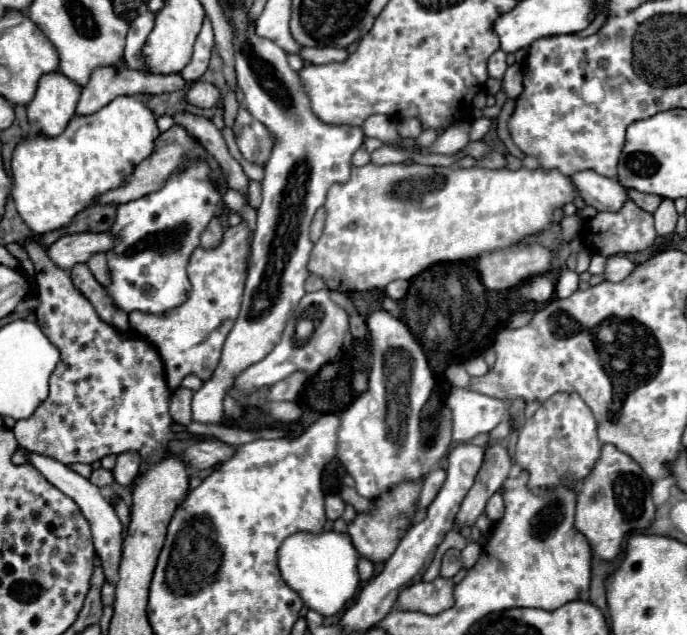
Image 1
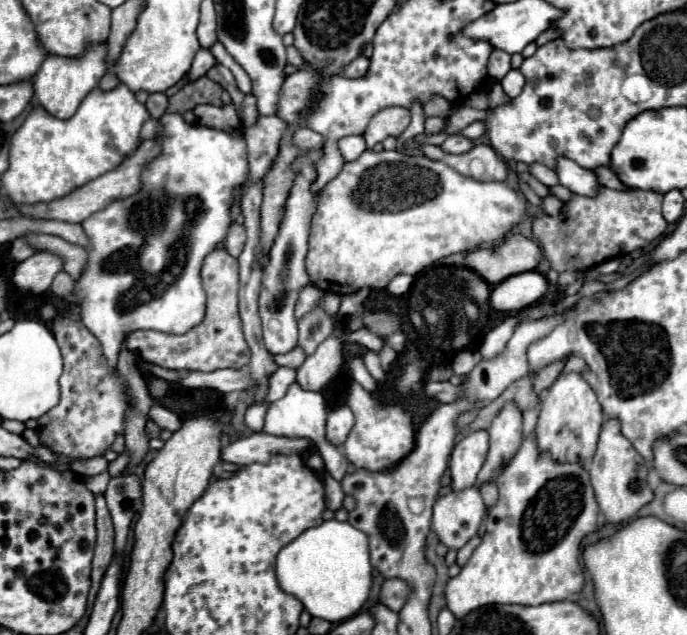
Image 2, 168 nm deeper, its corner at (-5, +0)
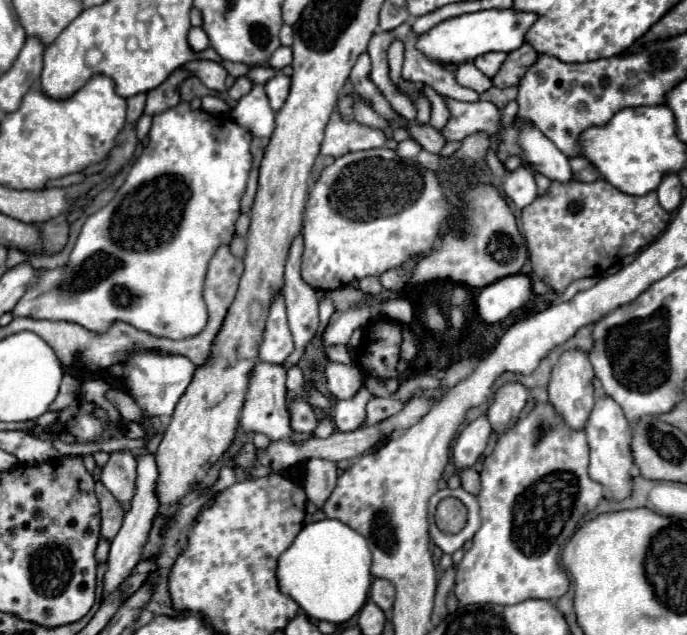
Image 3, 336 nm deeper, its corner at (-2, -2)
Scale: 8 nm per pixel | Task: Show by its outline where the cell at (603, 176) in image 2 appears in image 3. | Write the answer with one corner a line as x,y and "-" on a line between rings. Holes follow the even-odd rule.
585,156
571,158
569,162
571,162
571,170
573,170
573,178
575,180
579,180
579,182
595,182
595,180
601,180
599,170

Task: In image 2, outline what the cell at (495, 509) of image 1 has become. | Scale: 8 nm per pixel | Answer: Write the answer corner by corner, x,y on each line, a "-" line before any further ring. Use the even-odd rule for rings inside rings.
486,482
486,486
480,486
478,490
480,490
480,494
482,494
486,506
496,504
496,500
498,500
498,488
496,488
494,482

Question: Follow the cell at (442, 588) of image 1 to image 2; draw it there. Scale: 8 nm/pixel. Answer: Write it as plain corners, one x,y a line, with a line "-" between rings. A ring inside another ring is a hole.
398,578
384,580
384,584
380,588
380,602
384,606
398,612
404,606
406,598
408,598
408,586
404,580
398,580

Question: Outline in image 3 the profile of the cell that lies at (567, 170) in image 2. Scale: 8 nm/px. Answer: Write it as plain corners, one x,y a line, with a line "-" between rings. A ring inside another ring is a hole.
525,124
521,128
519,144
523,148
523,162
527,162
533,170
561,184
573,180
567,156
561,150
557,150
557,146
549,138
545,138
535,126

